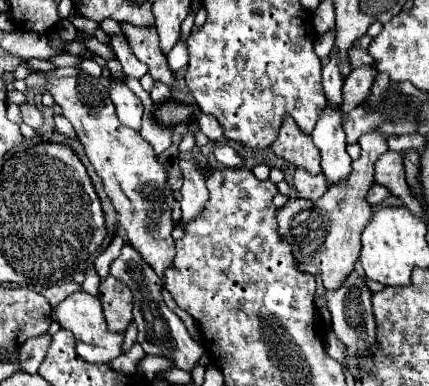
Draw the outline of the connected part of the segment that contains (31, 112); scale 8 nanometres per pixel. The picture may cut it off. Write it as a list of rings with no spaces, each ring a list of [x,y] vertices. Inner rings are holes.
[[[25,102],[25,104],[21,104],[19,108],[21,108],[21,118],[23,118],[25,124],[29,124],[29,126],[35,128],[35,130],[39,130],[39,128],[43,126],[43,116],[41,116],[41,112],[39,112],[33,104]]]

